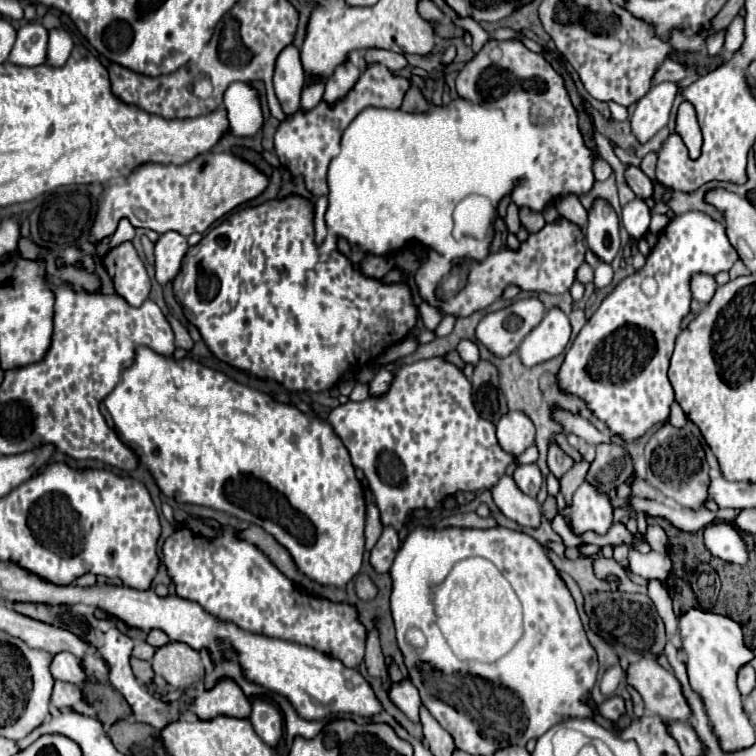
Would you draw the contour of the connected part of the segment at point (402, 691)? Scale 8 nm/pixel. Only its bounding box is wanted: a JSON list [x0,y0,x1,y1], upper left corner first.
[389,681,421,723]

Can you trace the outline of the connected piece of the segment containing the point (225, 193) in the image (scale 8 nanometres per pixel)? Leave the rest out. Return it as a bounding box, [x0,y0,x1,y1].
[89,153,267,243]

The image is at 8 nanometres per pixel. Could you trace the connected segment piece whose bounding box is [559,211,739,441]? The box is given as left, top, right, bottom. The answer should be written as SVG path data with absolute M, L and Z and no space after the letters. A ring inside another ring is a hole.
M689 211L671 219L671 223L659 233L645 267L631 277L625 277L613 289L613 293L605 297L601 307L593 313L593 317L573 341L559 371L561 389L587 401L589 409L607 423L611 433L621 435L625 441L641 437L651 427L665 423L669 417L669 407L675 401L673 387L667 379L667 369L675 349L675 337L681 331L681 321L689 313L691 277L695 273L717 275L721 271L729 271L738 260L737 251L725 235L723 221L717 221L701 211ZM647 283L655 283L655 293L647 291Z

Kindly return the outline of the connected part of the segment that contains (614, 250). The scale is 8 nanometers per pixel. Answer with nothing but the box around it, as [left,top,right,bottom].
[585,199,621,263]

